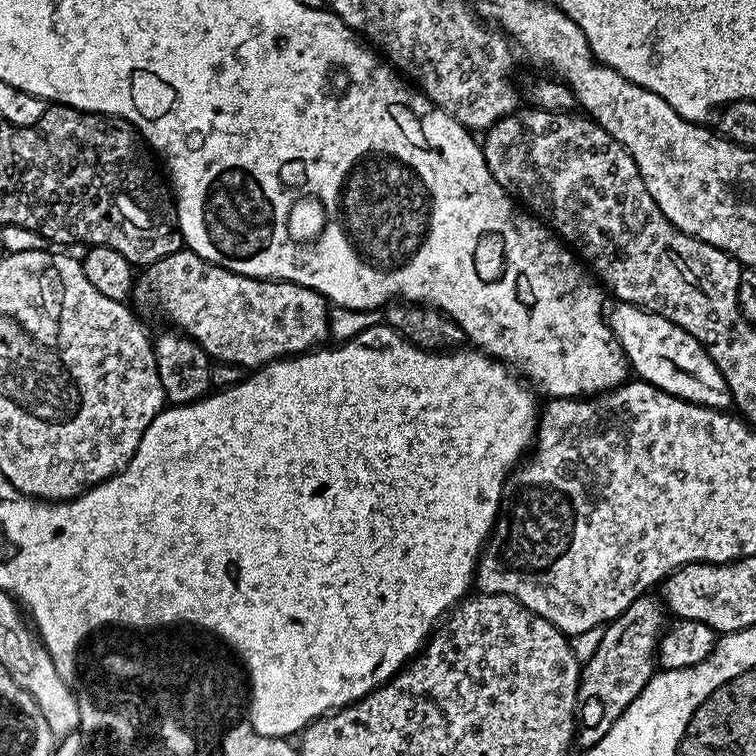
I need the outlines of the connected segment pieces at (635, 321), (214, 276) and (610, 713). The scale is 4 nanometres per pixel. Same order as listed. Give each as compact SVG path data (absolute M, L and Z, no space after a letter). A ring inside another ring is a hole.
M613 303L606 319L616 340L628 357L631 371L639 379L666 394L677 396L679 400L688 400L692 404L703 404L705 408L728 410L734 401L730 394L730 386L726 386L726 378L722 378L722 370L714 366L714 358L706 354L702 342L694 338L682 326L670 322L662 314L647 312L637 304Z
M187 250L170 254L147 265L141 272L144 273L135 277L131 295L131 299L136 300L135 307L140 309L149 304L150 307L157 308L172 323L169 325L173 329L198 342L207 356L221 364L236 364L245 370L264 368L275 360L287 360L289 356L301 356L303 352L313 351L329 339L329 301L301 284L240 276L237 272L212 264L197 252Z
M642 594L636 601L629 606L618 619L604 628L602 634L602 643L598 645L598 650L594 650L594 658L590 658L582 665L580 670L580 685L576 695L576 727L578 729L578 744L581 749L592 748L618 722L618 718L642 694L642 690L650 682L650 678L658 668L658 649L660 646L660 637L663 636L666 627L666 609L659 599L652 594Z

